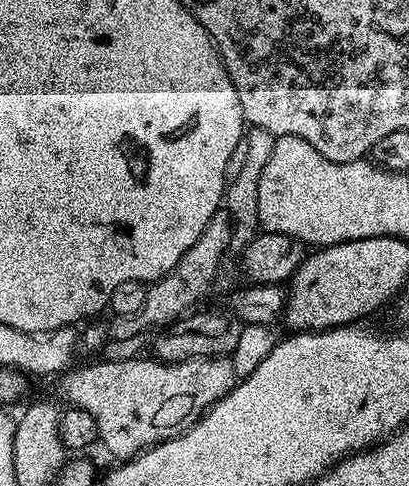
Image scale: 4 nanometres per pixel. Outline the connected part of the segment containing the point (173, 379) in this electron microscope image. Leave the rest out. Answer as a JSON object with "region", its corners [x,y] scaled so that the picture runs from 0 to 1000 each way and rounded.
{"region":[[[347,733],[303,743],[242,739],[235,751],[208,751],[198,759],[176,757],[142,778],[144,800],[164,823],[161,831],[218,846],[218,854],[237,862],[242,907],[276,938],[291,940],[281,944],[325,942],[377,916],[435,899],[450,883],[474,877],[506,844],[572,800],[584,784],[565,741],[555,735],[491,735],[430,751],[377,739],[350,741]]]}

